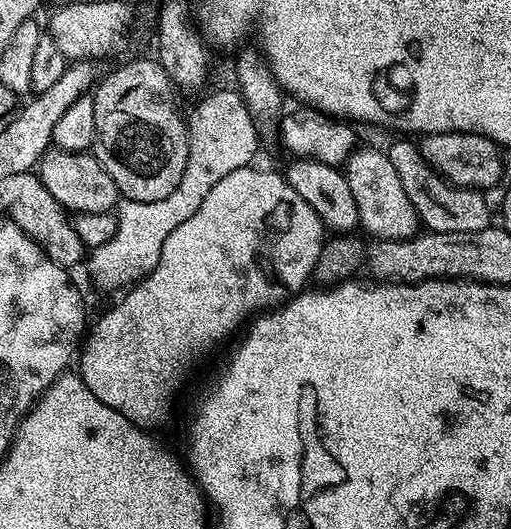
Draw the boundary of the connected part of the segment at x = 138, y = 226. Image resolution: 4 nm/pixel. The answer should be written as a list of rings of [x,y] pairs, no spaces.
[[[236,88],[217,89],[214,93],[207,94],[198,103],[193,118],[188,118],[187,128],[189,154],[179,187],[175,187],[175,191],[171,191],[167,199],[122,200],[115,210],[117,230],[114,237],[88,254],[89,277],[99,288],[117,289],[120,285],[128,286],[134,279],[148,277],[155,263],[159,263],[167,235],[171,235],[171,231],[175,231],[179,223],[187,223],[187,219],[191,219],[191,215],[199,211],[199,206],[203,199],[207,199],[211,187],[215,187],[219,179],[231,175],[231,171],[239,171],[254,164],[253,156],[257,153],[259,134],[251,119],[251,111],[247,111]]]

